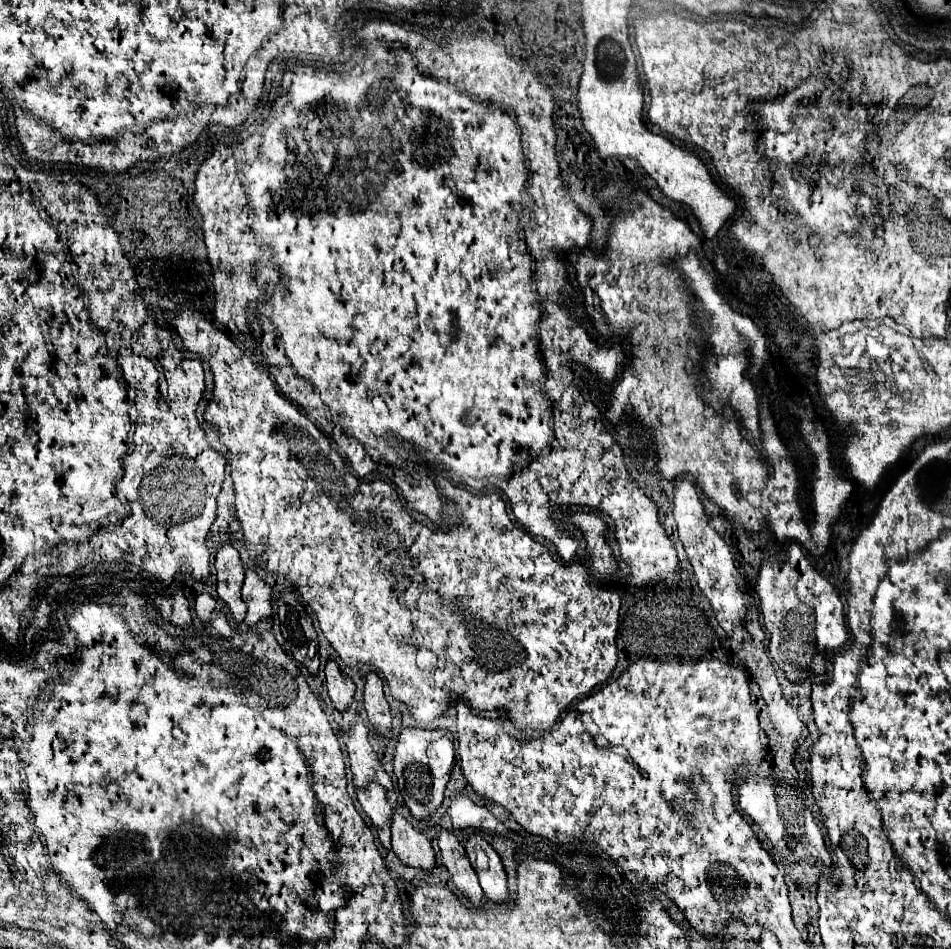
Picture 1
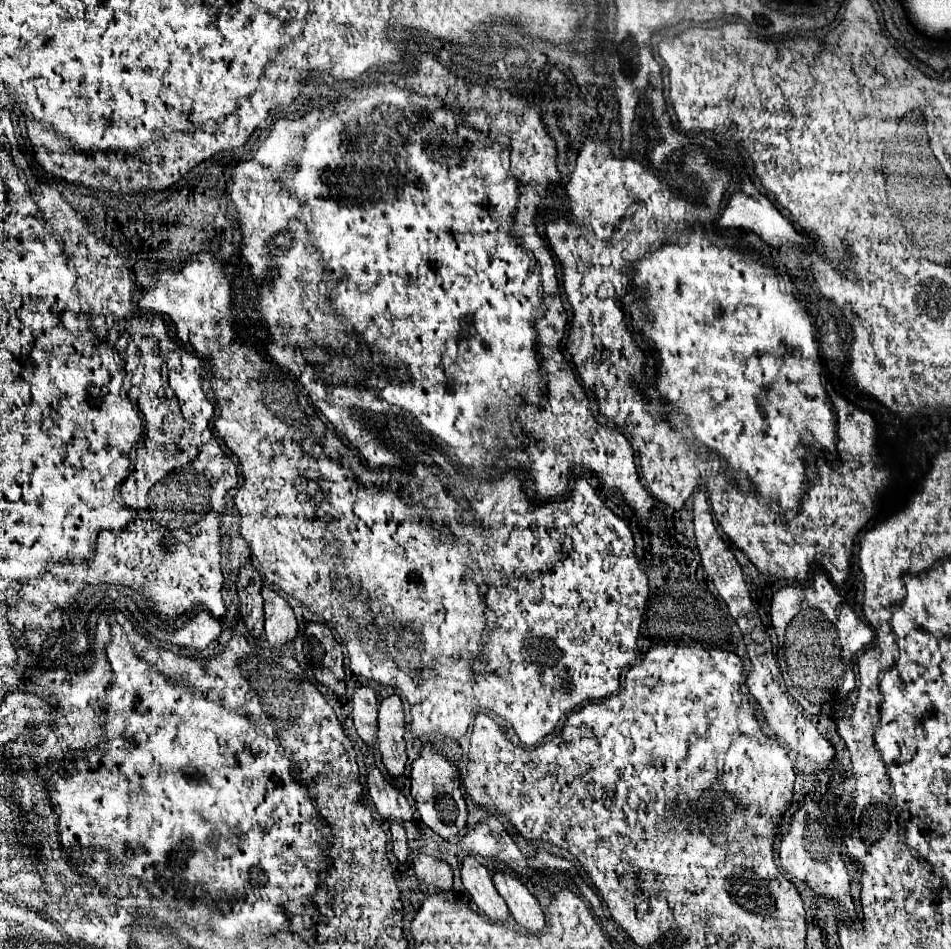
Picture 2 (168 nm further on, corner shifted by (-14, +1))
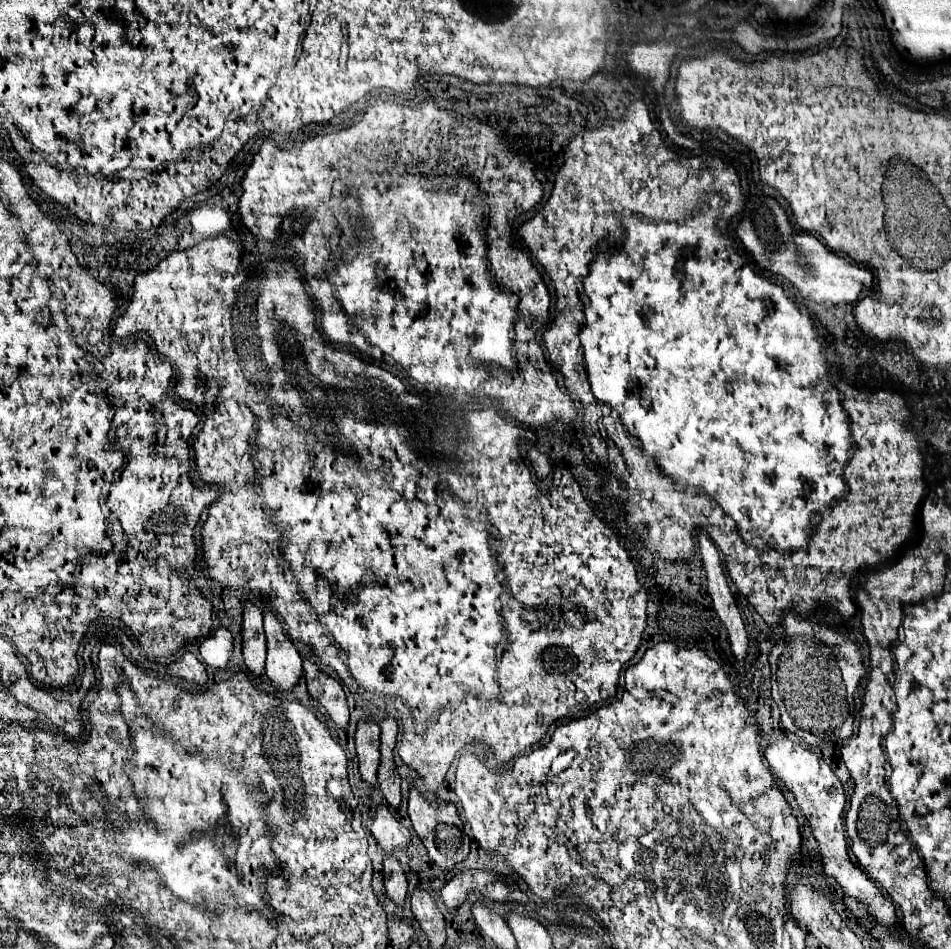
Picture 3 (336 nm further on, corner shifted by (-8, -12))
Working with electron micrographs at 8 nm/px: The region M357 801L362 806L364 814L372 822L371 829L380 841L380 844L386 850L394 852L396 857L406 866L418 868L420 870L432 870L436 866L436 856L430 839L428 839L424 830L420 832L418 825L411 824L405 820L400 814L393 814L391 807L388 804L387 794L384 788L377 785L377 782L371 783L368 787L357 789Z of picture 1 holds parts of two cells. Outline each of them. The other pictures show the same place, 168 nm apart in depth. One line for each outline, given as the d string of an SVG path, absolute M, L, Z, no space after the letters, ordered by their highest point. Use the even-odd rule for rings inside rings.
M373 782L368 787L357 789L356 798L364 814L372 822L371 829L376 833L380 844L386 850L391 850L391 823L394 814L384 788Z
M394 814L391 823L391 851L406 866L418 868L420 870L432 870L436 866L436 856L430 839L424 830L420 832L418 825L411 824L400 814Z

